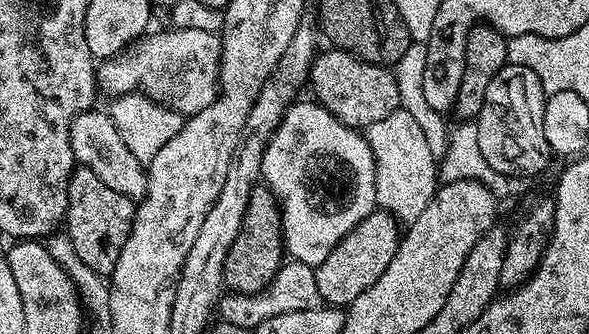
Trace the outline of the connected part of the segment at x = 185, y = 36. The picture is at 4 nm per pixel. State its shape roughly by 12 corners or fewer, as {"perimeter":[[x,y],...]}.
{"perimeter":[[147,32],[97,66],[99,90],[189,115],[218,97],[222,39]]}

